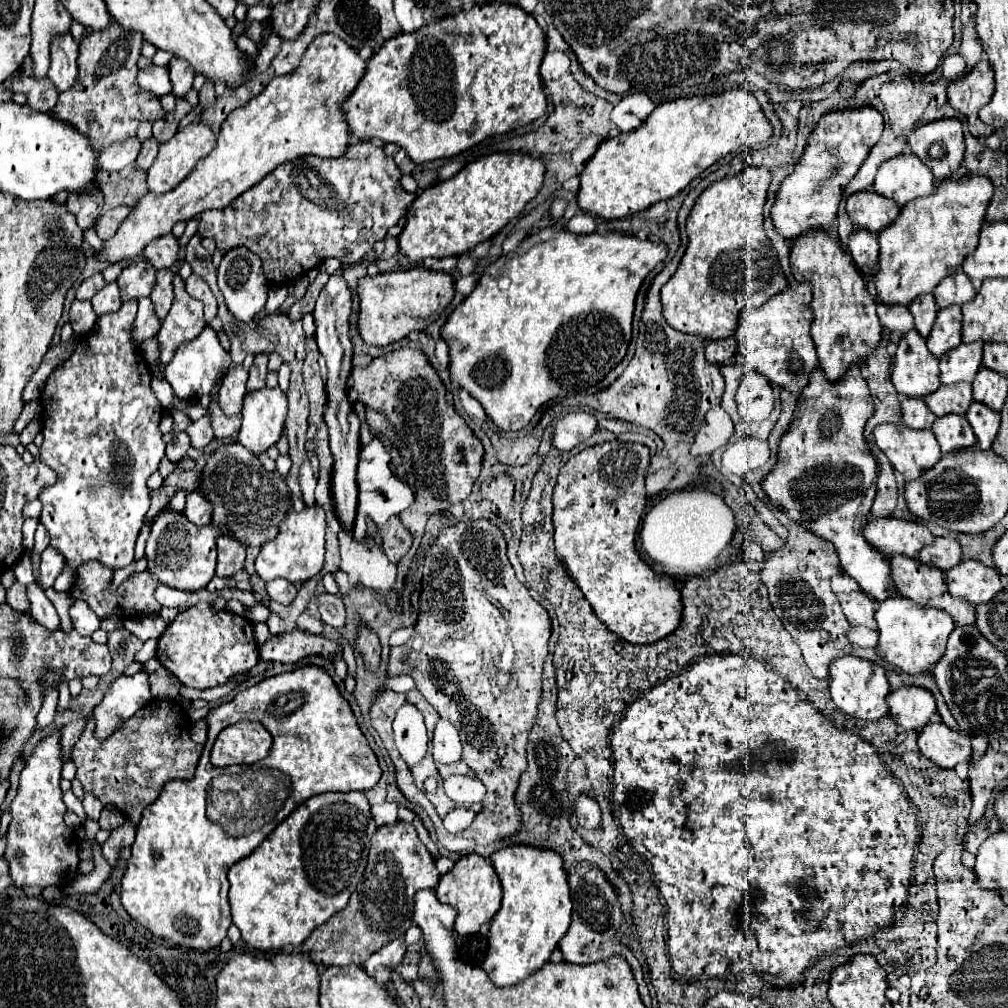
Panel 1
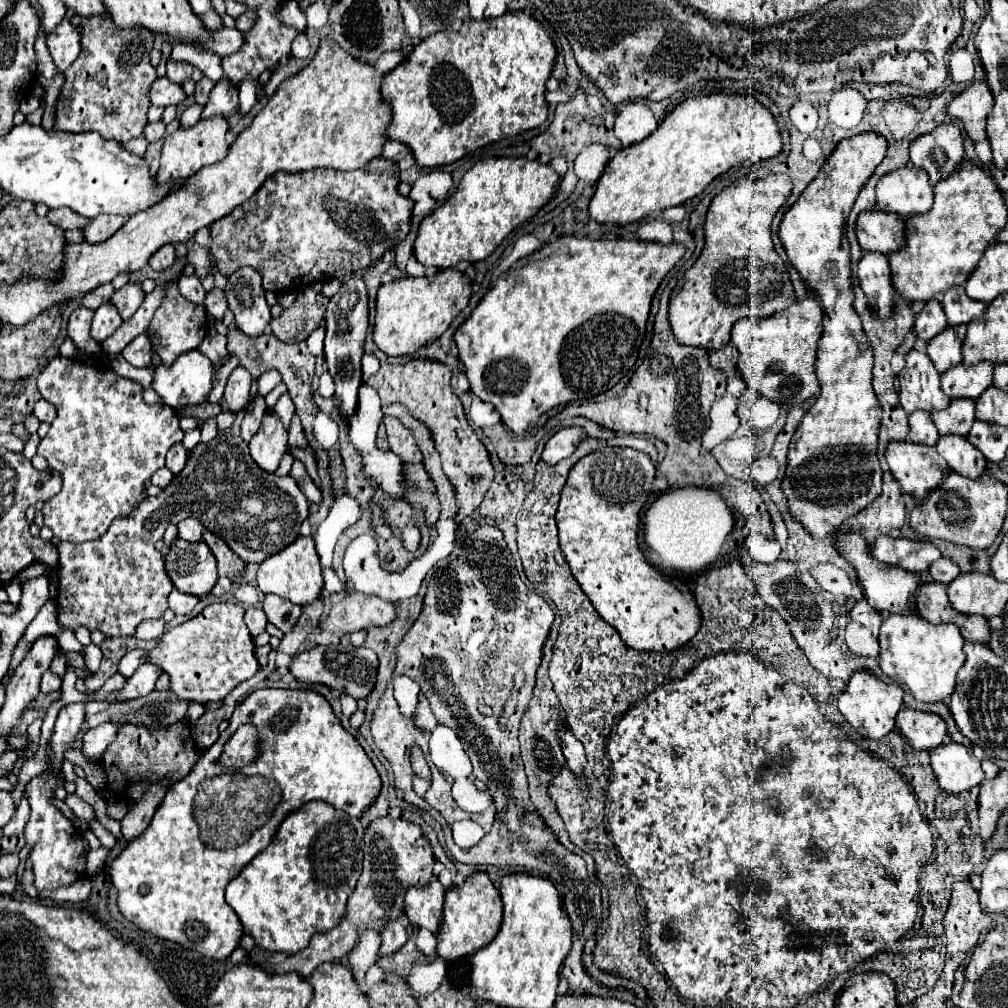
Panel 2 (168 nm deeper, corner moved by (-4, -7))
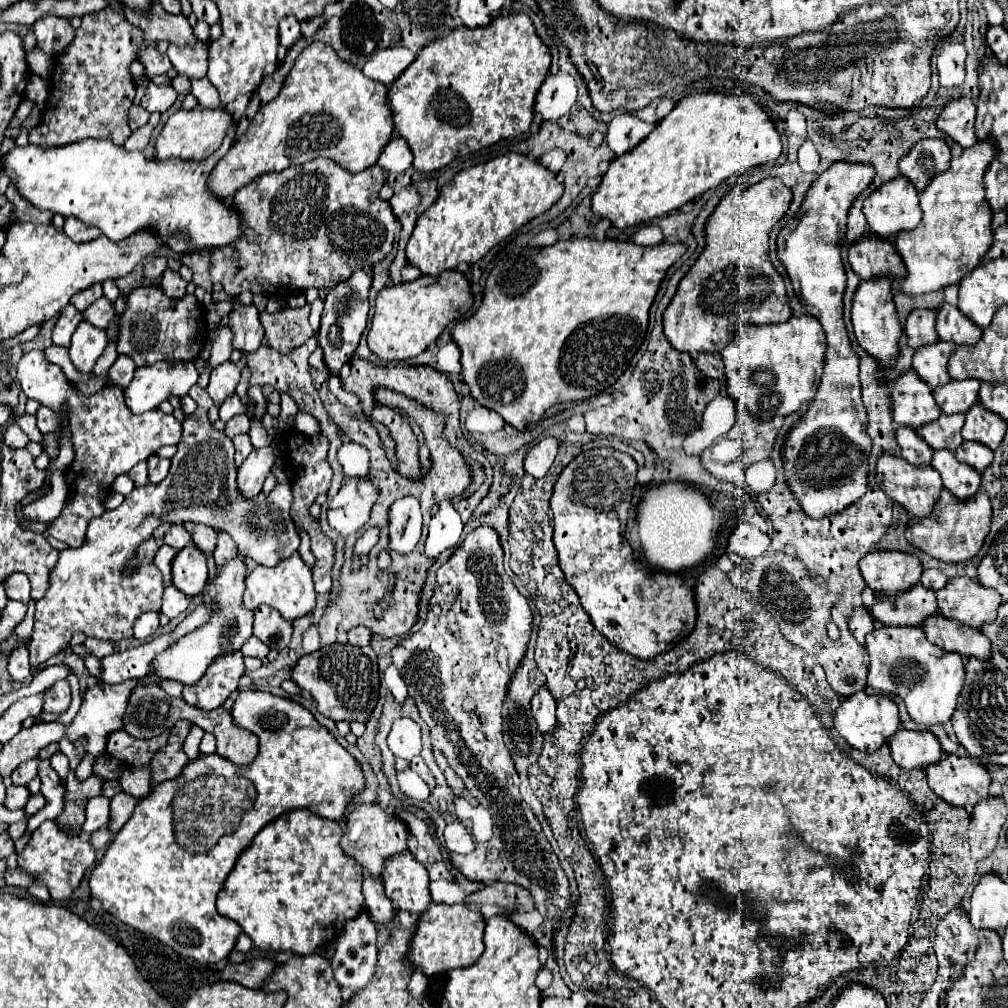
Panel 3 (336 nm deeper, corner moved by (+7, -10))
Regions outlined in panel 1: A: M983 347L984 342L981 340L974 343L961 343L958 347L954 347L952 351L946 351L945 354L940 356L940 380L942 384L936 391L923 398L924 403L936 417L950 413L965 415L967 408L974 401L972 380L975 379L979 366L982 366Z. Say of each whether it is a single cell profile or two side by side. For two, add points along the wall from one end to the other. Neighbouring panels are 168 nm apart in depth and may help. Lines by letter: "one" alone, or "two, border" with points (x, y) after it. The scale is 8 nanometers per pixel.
A: two, border (971, 383), (958, 381), (942, 384)

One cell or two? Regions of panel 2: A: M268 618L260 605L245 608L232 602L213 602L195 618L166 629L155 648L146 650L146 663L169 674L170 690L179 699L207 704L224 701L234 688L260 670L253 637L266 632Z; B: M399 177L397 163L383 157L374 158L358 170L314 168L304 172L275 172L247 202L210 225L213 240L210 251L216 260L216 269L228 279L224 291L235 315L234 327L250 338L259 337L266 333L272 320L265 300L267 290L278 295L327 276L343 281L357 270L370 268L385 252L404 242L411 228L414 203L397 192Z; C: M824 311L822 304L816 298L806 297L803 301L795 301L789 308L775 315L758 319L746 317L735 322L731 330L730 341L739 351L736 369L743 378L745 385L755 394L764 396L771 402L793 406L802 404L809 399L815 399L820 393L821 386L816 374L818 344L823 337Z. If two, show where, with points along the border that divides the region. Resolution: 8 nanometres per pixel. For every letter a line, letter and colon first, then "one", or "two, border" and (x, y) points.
A: two, border (246, 608), (243, 621), (252, 637)
B: two, border (228, 279), (237, 269), (249, 266), (258, 273), (261, 279), (260, 284), (265, 291)
C: one

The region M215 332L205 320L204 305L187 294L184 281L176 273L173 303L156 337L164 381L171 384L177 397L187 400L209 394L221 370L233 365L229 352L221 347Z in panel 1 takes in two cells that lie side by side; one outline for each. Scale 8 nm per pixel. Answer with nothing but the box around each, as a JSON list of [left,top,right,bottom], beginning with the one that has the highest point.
[[156,273,208,365],[164,326,233,400]]

